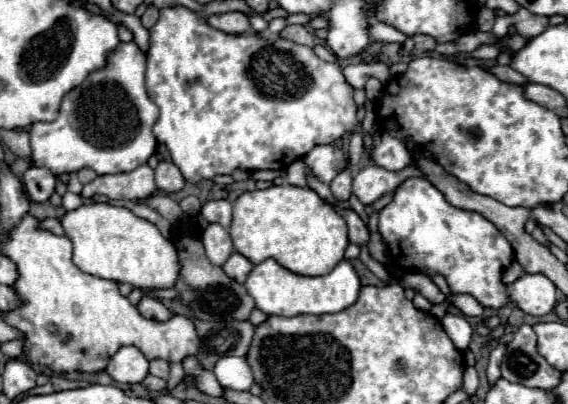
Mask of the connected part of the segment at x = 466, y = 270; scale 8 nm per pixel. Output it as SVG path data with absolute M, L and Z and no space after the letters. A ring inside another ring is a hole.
M407 178L397 188L393 200L379 212L379 232L387 242L391 264L403 270L441 274L453 294L471 294L487 308L501 308L509 302L501 274L513 262L511 244L481 214L453 208L429 180ZM469 214L473 214L473 240L465 236Z

